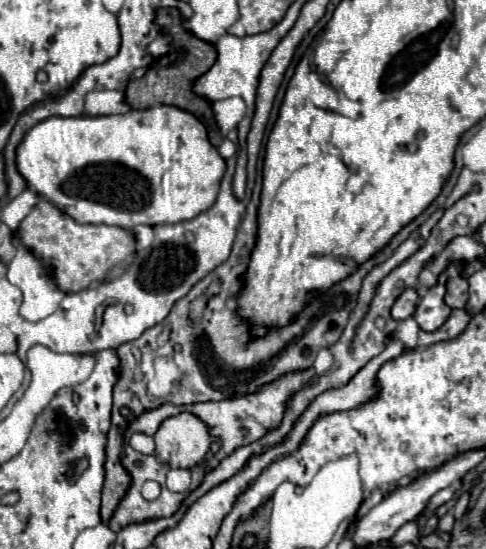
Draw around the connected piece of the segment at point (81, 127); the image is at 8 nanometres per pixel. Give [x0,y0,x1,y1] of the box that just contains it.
[16,106,226,230]

